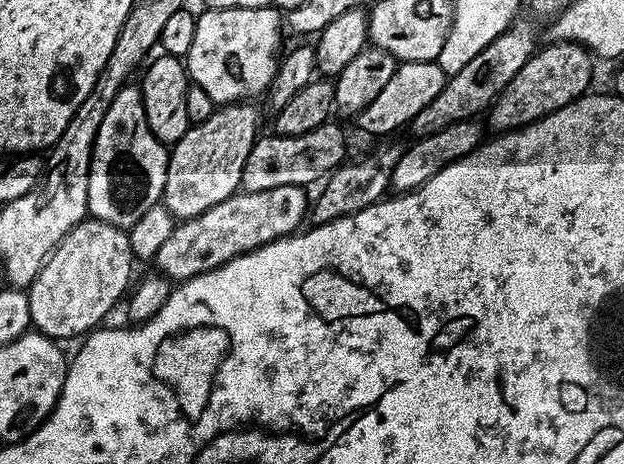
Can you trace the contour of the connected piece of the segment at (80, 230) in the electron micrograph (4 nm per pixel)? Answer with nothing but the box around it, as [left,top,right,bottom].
[26,219,134,338]

